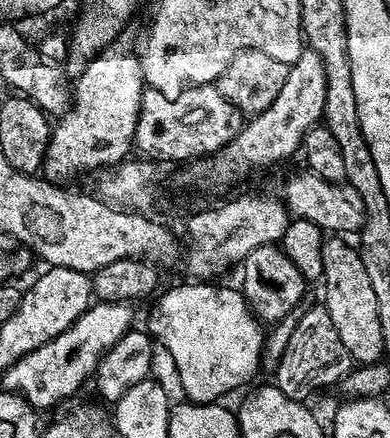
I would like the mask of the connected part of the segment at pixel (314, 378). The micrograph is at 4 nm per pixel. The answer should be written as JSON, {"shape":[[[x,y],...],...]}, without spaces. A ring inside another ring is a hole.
{"shape":[[[318,303],[315,309],[310,307],[305,310],[300,323],[292,332],[276,370],[276,384],[280,391],[292,400],[305,402],[308,399],[306,397],[312,396],[313,393],[318,393],[329,385],[337,386],[351,368],[348,347],[344,347],[344,342],[336,332],[332,315],[328,315],[325,304]]]}

